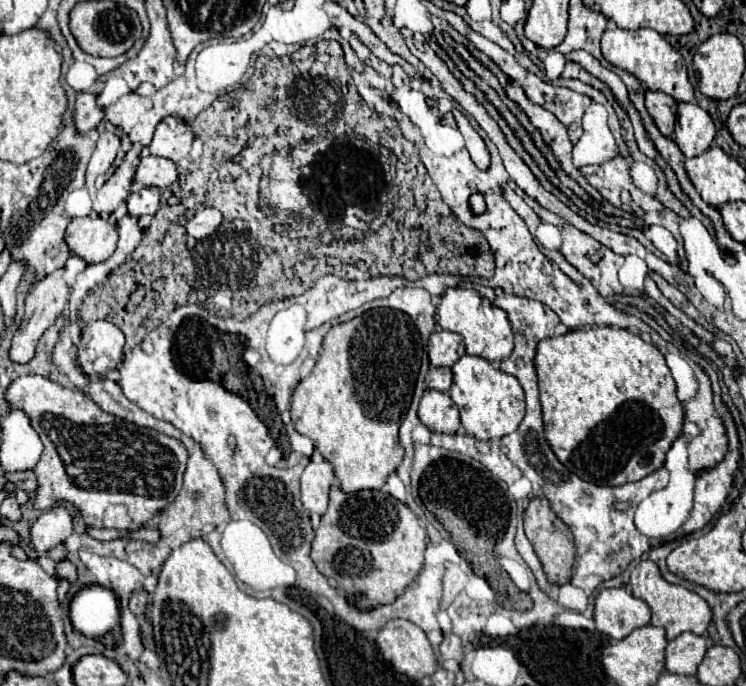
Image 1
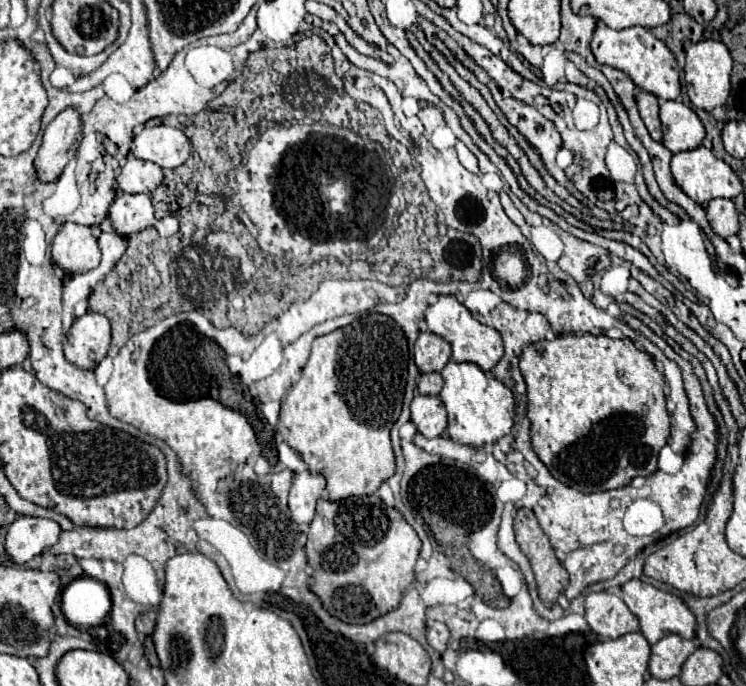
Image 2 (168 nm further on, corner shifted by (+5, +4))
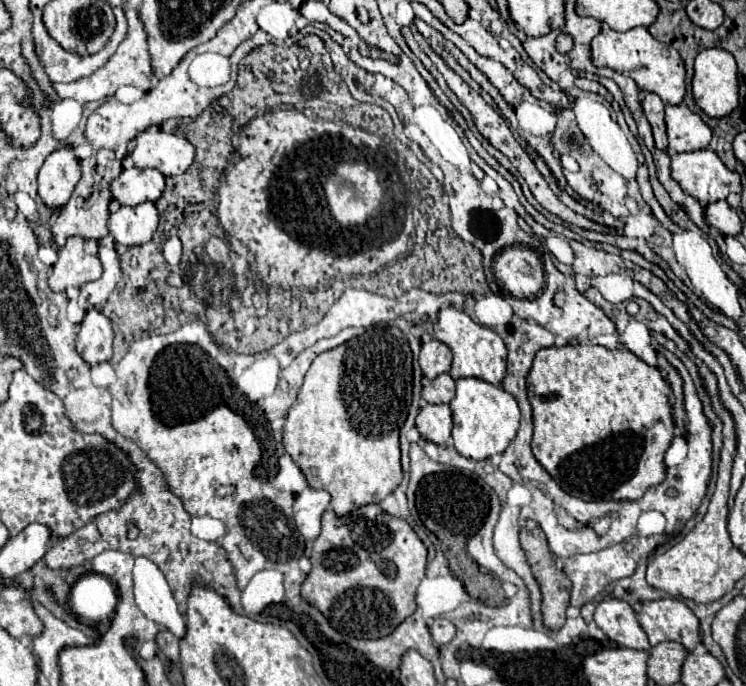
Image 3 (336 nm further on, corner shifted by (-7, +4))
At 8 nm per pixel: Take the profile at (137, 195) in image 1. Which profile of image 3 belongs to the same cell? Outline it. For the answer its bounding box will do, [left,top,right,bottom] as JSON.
[108,202,158,246]

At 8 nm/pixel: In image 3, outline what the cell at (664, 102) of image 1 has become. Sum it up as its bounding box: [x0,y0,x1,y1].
[642,92,668,150]

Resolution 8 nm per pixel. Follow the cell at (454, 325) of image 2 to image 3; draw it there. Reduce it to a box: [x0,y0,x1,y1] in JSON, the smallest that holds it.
[434,306,506,386]

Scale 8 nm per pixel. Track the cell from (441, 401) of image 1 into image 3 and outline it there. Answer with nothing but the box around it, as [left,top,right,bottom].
[416,404,452,444]

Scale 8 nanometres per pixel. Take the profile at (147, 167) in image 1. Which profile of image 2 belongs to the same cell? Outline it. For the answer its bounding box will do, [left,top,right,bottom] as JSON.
[118,156,164,194]

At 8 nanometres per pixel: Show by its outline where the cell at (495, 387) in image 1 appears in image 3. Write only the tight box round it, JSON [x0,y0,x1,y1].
[450,378,520,460]

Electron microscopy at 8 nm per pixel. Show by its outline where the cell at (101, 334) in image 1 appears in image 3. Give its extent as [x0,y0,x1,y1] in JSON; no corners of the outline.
[76,310,114,364]

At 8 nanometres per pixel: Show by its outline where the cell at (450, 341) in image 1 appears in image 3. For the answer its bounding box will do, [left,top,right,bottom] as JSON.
[420,340,452,380]

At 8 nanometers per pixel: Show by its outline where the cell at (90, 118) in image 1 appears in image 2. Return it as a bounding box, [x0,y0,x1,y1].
[36,108,84,182]

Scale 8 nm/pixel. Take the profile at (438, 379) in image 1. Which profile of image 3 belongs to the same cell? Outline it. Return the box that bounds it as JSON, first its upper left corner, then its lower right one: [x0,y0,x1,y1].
[422,374,456,404]

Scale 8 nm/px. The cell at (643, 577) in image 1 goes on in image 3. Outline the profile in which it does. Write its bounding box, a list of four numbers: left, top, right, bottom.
[638,598,700,652]

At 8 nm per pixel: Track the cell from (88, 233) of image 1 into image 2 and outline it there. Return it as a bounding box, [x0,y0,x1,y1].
[52,222,100,274]

